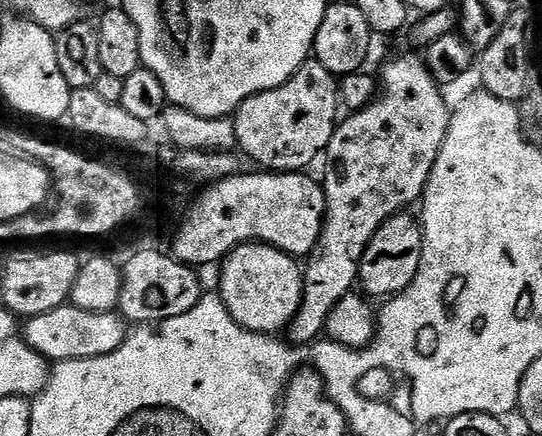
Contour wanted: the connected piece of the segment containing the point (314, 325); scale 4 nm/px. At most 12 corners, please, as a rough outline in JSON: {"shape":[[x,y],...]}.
{"shape":[[422,55],[336,127],[323,233],[285,329],[310,346],[377,230],[418,205],[451,125]]}

